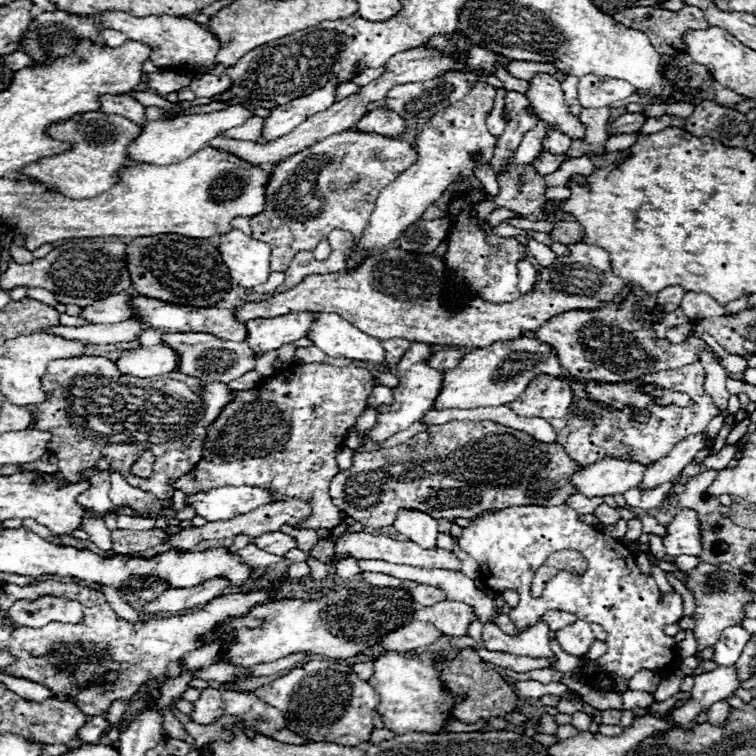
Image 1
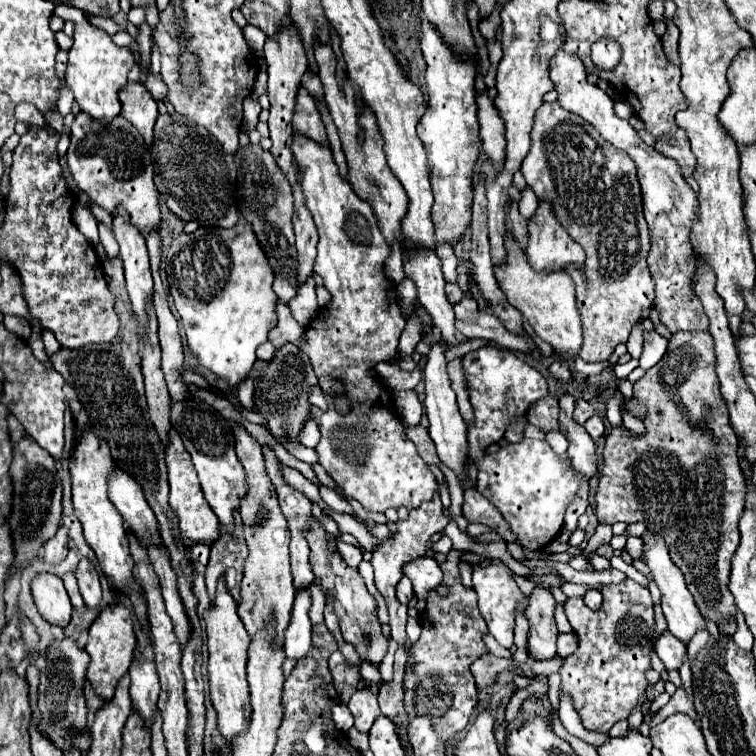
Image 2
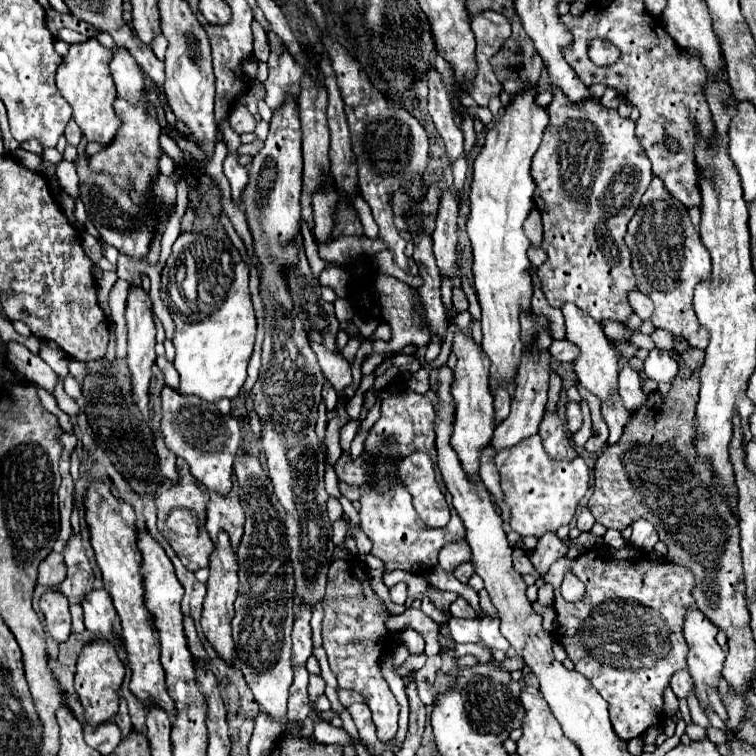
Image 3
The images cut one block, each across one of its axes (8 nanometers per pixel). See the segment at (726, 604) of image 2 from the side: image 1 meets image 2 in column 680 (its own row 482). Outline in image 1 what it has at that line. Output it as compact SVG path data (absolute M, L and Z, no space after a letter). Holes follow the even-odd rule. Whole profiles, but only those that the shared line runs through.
M482 420L482 422L448 422L448 424L442 424L442 426L430 426L426 428L426 432L418 432L416 436L412 436L410 440L406 440L404 444L398 444L394 448L384 448L384 450L378 450L378 452L354 452L352 454L352 466L350 470L340 470L336 474L336 478L332 480L332 486L330 486L330 496L336 504L336 508L340 512L344 512L346 516L354 518L356 522L368 526L368 528L384 528L384 526L392 526L394 524L394 518L396 518L396 512L398 510L420 510L420 512L426 512L430 514L432 518L474 518L474 516L480 516L482 512L486 510L502 510L502 508L508 508L508 506L530 506L530 504L536 504L536 506L560 506L560 504L566 504L566 500L570 496L576 494L576 486L570 482L570 476L574 472L578 472L582 466L576 464L576 460L572 460L566 450L552 442L552 444L544 444L544 442L538 442L534 440L532 436L520 432L520 430L514 430L514 428L508 428L508 426L502 426L502 424L496 424L492 420Z

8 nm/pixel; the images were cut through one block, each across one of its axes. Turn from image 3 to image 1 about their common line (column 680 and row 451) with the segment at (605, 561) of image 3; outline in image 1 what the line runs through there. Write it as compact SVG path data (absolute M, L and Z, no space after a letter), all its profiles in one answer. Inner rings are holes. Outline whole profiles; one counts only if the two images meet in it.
M694 362L692 366L684 366L680 370L656 372L656 374L650 374L648 378L643 378L641 382L630 384L599 385L594 382L584 382L584 384L588 384L588 394L598 398L598 402L594 402L594 406L586 408L586 410L582 410L582 408L572 410L570 408L570 404L572 404L570 384L566 380L558 380L558 378L540 374L540 378L536 378L532 384L528 384L528 390L524 390L524 394L520 394L520 398L516 398L516 402L512 402L510 408L518 416L546 418L556 432L556 442L562 444L564 450L582 466L588 466L606 454L616 456L616 458L630 456L634 460L646 464L646 462L656 462L658 458L666 456L688 434L702 432L708 426L708 422L720 414L714 400L706 394L702 382L704 382L704 368L700 362ZM642 384L656 384L662 388L666 386L666 388L674 388L678 392L686 392L692 398L692 402L686 408L654 406L650 402L652 398L642 394ZM632 406L648 408L652 412L652 418L646 424L638 424L636 430L634 430L634 422L630 420Z

